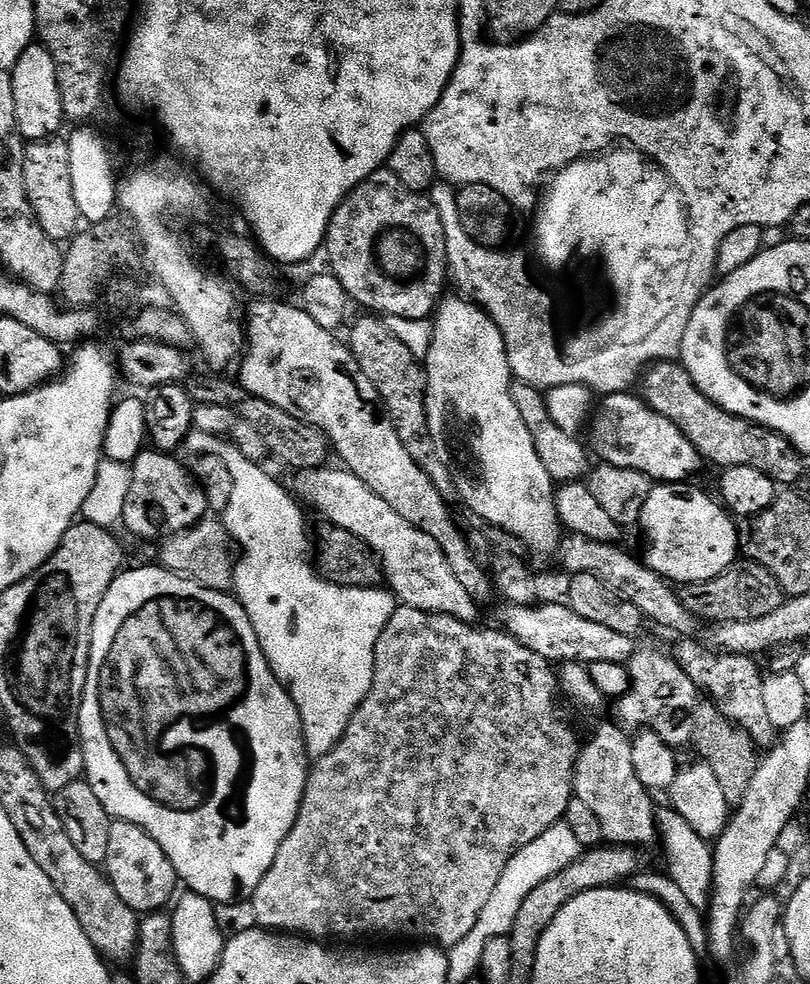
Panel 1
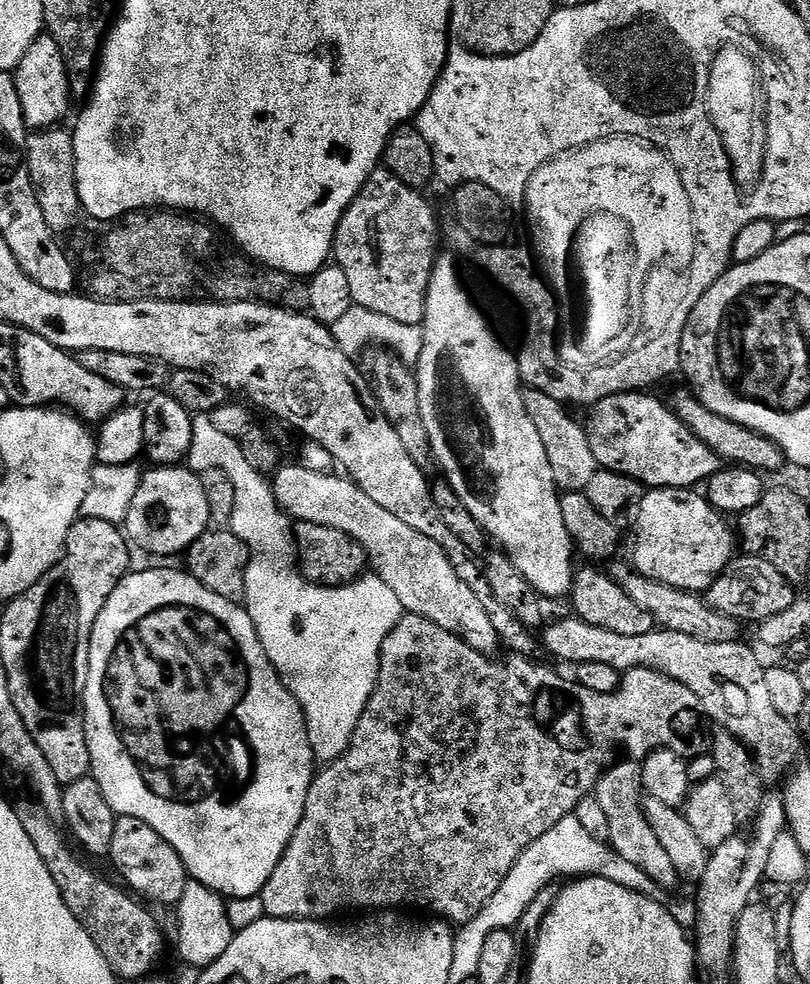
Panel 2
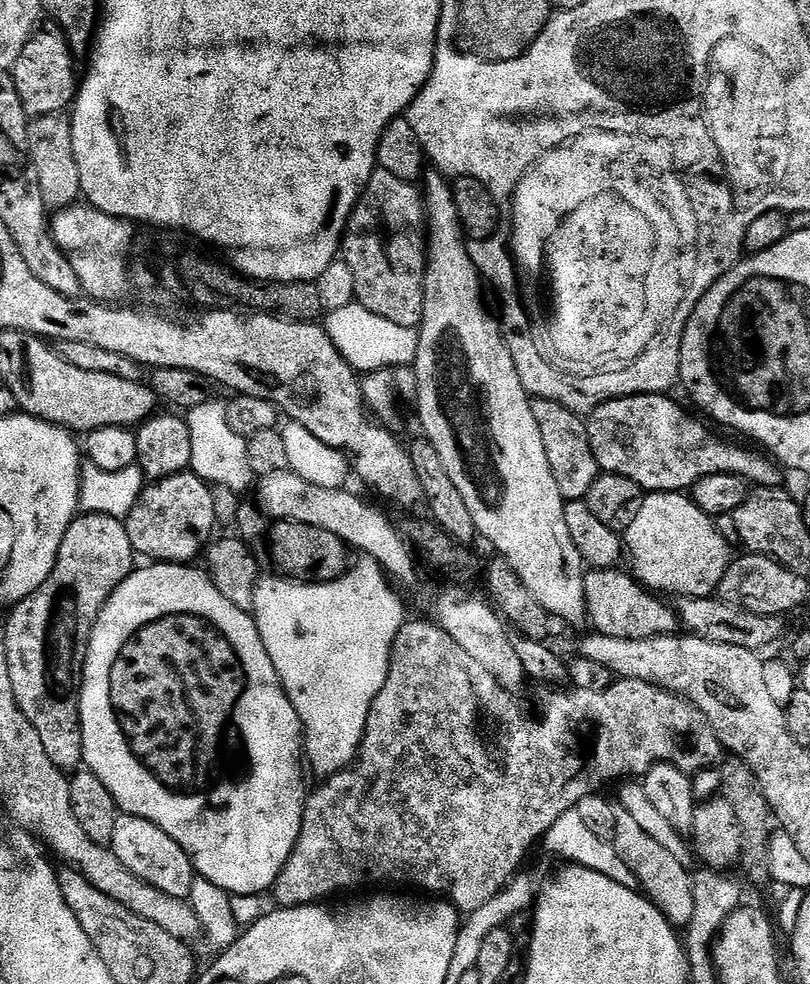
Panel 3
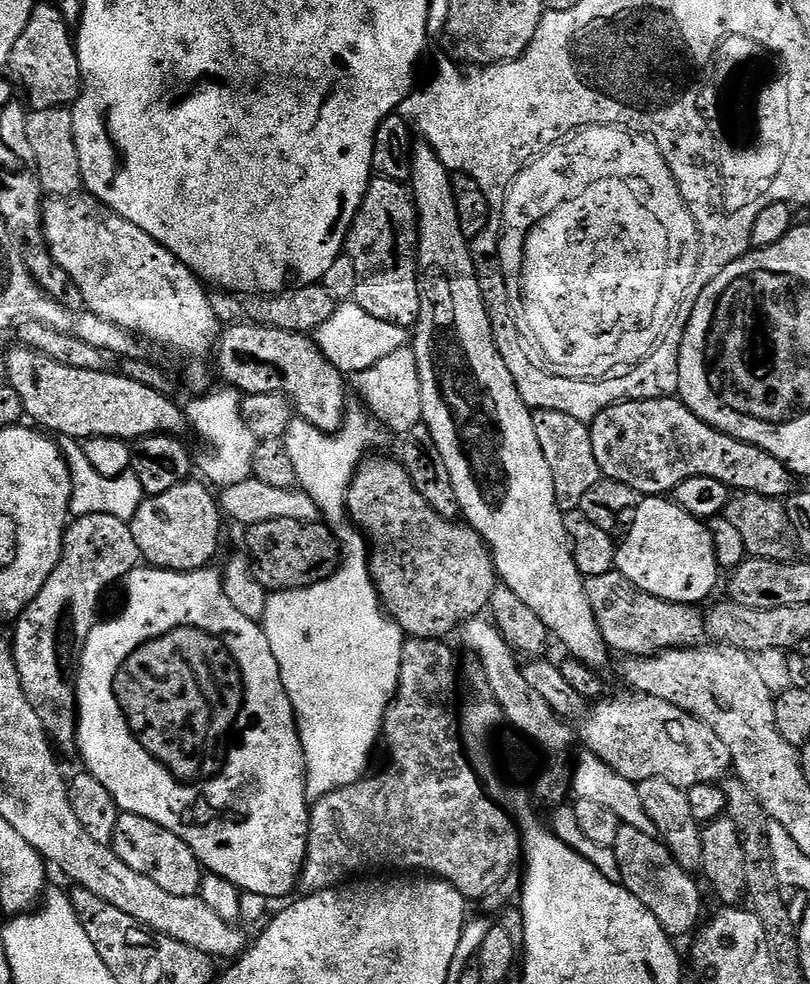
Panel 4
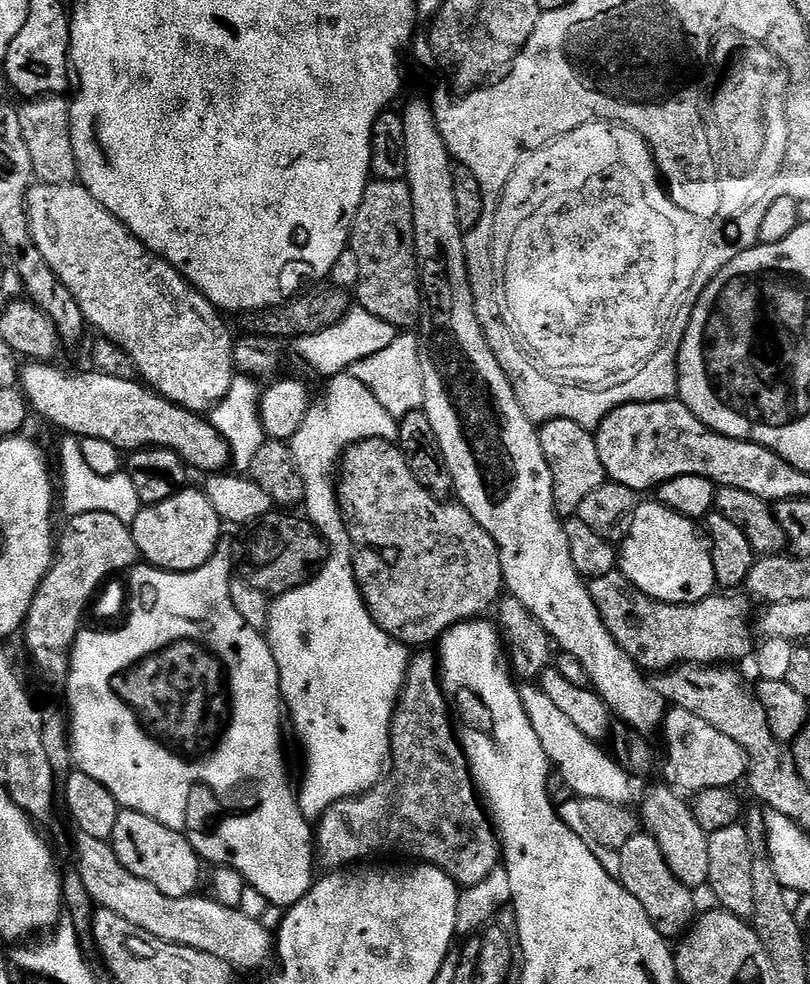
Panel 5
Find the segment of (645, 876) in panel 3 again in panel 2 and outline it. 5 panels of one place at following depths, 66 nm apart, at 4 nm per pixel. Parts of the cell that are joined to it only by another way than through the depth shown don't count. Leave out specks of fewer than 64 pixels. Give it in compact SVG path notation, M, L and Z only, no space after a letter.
M616 762L605 771L596 784L594 798L602 806L606 818L610 821L610 838L608 844L615 852L622 854L622 858L626 858L626 862L630 862L633 866L638 866L638 870L649 878L654 878L654 882L658 882L658 886L672 890L675 884L681 883L681 878L674 870L673 863L670 862L669 855L654 830L651 829L644 813L644 803L642 799L642 785L640 783L640 764L636 762L627 762L628 764L620 764Z

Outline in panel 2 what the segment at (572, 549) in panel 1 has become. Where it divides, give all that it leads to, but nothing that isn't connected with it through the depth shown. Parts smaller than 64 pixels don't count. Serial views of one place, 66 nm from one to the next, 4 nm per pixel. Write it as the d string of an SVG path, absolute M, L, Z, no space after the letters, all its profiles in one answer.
M631 563L619 564L615 565L616 569L611 569L612 579L630 596L631 601L642 606L647 614L653 616L661 629L678 634L690 634L690 638L698 638L702 642L737 642L741 639L741 621L711 608L703 595L683 592L674 586L666 586L662 582L646 578L636 571Z

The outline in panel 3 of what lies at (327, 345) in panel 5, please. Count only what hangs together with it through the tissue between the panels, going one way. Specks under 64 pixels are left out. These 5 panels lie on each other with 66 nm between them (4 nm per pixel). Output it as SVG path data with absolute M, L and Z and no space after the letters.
M353 302L327 313L322 327L327 332L330 342L346 358L346 362L357 374L380 372L384 368L406 368L416 363L420 333L417 329L398 326L387 318L378 318L366 306Z

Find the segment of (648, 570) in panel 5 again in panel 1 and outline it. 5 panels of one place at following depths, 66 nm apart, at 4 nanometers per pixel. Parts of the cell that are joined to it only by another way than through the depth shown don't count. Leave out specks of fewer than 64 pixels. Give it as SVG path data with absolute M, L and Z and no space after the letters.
M685 482L683 484L662 484L657 483L653 487L650 498L646 498L646 506L642 506L642 514L640 515L638 524L639 527L644 527L644 536L648 539L648 553L642 556L645 564L648 565L650 570L657 572L661 580L666 580L671 582L676 586L687 586L690 584L701 584L702 582L710 582L714 578L718 578L727 570L727 568L732 567L733 564L737 563L738 556L736 556L736 551L739 553L742 548L742 536L741 533L736 533L737 521L733 519L731 515L726 511L723 503L711 500L706 493L700 488L691 488L693 485L691 483Z

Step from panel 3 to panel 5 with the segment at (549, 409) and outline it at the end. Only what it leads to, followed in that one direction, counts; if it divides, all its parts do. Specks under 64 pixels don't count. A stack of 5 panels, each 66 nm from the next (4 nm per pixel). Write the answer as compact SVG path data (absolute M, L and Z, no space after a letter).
M552 420L549 424L539 425L538 431L544 457L554 478L556 510L561 517L575 517L582 502L606 483L606 473L602 458L598 456L595 435L589 429L578 426L578 422L573 420Z

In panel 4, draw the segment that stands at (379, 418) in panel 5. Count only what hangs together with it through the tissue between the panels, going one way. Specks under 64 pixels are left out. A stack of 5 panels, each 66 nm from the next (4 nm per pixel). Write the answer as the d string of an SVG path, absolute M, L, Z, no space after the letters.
M349 407L343 424L336 432L323 432L310 421L296 418L293 419L286 435L296 483L310 494L310 498L314 498L320 508L323 523L331 528L337 540L343 538L344 528L352 525L348 515L348 491L352 485L352 477L356 475L357 468L365 459L364 450L374 447L375 444L388 444L394 440L393 433L371 412L360 408Z

